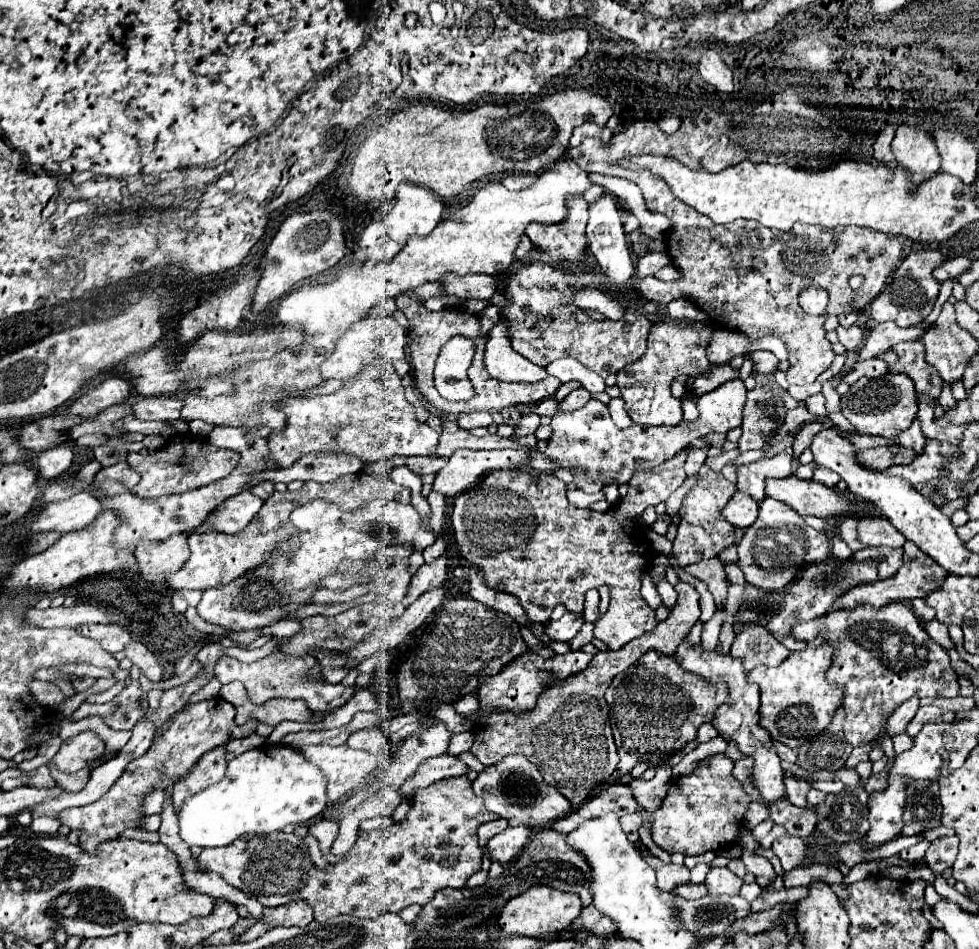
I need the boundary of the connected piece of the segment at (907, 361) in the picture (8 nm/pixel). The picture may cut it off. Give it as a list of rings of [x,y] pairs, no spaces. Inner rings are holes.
[[[908,341],[896,343],[892,351],[898,355],[896,365],[888,367],[888,373],[906,373],[914,383],[918,393],[926,393],[930,397],[940,397],[942,391],[942,377],[938,369],[926,363],[924,359],[924,343],[922,341]]]

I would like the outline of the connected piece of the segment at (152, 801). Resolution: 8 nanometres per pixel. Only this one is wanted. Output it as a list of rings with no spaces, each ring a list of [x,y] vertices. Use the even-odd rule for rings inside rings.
[[[156,789],[156,791],[148,793],[146,799],[144,799],[144,813],[146,813],[146,815],[162,813],[162,805],[164,805],[164,801],[166,801],[166,793],[164,793],[164,791]]]

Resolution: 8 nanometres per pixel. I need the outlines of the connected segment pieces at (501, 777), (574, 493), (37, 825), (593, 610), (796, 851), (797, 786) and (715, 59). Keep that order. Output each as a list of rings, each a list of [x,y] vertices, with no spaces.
[[[508,755],[496,765],[486,767],[478,773],[472,787],[474,793],[484,799],[486,807],[504,817],[512,827],[522,823],[540,829],[570,811],[570,801],[556,787],[544,783],[538,769],[534,769],[534,765],[522,755]]]
[[[568,490],[567,498],[571,504],[578,508],[588,508],[592,503],[605,499],[604,493],[602,491],[595,494],[587,494],[582,490]]]
[[[36,817],[32,821],[32,831],[38,835],[56,835],[60,827],[60,819],[56,817]]]
[[[590,589],[586,593],[583,616],[586,622],[595,623],[598,620],[598,605],[600,595],[597,589]]]
[[[792,835],[776,839],[772,845],[772,851],[780,859],[784,871],[792,871],[792,869],[804,865],[808,859],[808,849],[806,849],[804,841],[800,837],[792,837]]]
[[[786,777],[784,779],[786,783],[786,791],[788,791],[788,801],[796,807],[808,807],[806,803],[806,793],[810,791],[810,783],[806,781],[796,781],[792,777]]]
[[[706,49],[702,53],[698,71],[702,75],[702,79],[712,85],[716,91],[720,93],[732,93],[732,71],[724,65],[724,61],[720,59],[720,55],[714,49]]]

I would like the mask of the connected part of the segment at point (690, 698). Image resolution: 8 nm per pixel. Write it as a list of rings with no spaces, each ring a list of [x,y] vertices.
[[[658,653],[644,655],[626,673],[614,677],[606,691],[610,705],[610,727],[618,747],[618,773],[628,775],[634,765],[648,763],[658,767],[676,755],[688,741],[696,739],[702,723],[714,719],[720,701],[726,699],[722,685],[702,683],[700,677],[686,673],[674,657],[658,657]]]

